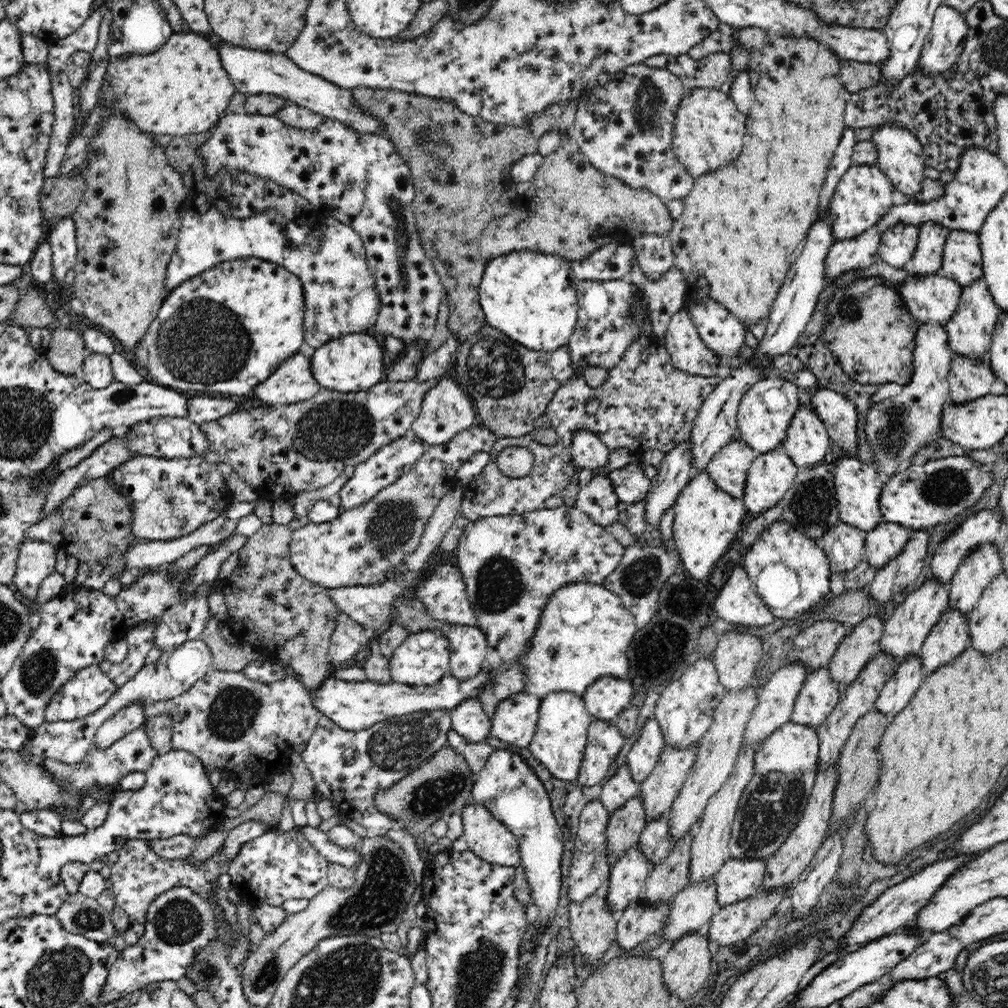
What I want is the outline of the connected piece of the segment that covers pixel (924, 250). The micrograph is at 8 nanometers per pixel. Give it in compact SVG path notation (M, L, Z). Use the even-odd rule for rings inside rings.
M928 221L919 226L919 237L912 264L915 276L932 276L941 273L943 246L949 235L942 225Z

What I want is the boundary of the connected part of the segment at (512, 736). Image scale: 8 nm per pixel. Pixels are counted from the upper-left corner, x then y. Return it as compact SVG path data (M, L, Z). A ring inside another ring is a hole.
M526 692L499 702L491 718L490 734L502 742L528 748L536 732L541 698Z

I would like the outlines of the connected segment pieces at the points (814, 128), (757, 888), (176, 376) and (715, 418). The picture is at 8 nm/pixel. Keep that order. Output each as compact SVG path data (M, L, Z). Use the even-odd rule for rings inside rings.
M734 28L733 40L739 40L743 46L748 50L751 50L751 66L758 72L758 82L755 86L756 100L753 104L754 110L750 112L748 116L748 132L752 134L750 138L746 138L744 142L744 150L742 154L728 166L722 166L718 172L714 172L708 175L702 175L695 178L692 190L688 193L688 196L683 198L684 212L680 215L678 220L673 222L672 228L668 234L668 239L672 245L672 251L676 255L674 260L674 267L684 275L686 279L686 286L688 293L685 296L684 306L690 306L692 303L699 305L708 299L720 303L720 305L726 307L730 313L742 323L746 328L750 328L755 324L767 325L771 308L773 307L775 298L779 293L780 287L784 282L785 276L789 271L790 265L793 263L792 254L794 250L798 248L798 244L804 240L808 228L810 228L812 222L816 220L819 212L818 198L820 198L820 188L826 180L826 174L828 174L828 168L830 168L830 162L834 158L834 152L836 152L836 146L840 142L842 132L844 132L844 99L842 94L846 94L847 90L842 87L842 83L838 81L836 72L838 72L838 60L840 59L836 54L832 53L826 45L818 43L818 41L812 39L812 37L802 37L801 40L793 40L792 36L786 37L786 35L775 34L762 28ZM756 122L776 122L776 130L782 132L782 134L774 134L772 138L762 138L758 132L754 132L752 128L758 128Z
M729 859L714 876L720 908L756 897L762 891L766 870L763 860Z
M247 258L231 260L217 264L214 268L201 272L198 276L190 277L174 290L170 290L161 300L161 306L158 308L155 317L147 328L143 338L144 346L148 350L148 371L152 375L157 385L173 389L174 391L190 392L217 392L229 395L229 398L243 399L268 380L268 378L278 369L286 358L290 358L294 352L300 350L304 342L304 291L302 283L296 275L292 274L286 268L260 260L260 258Z
M750 359L744 368L732 370L730 376L721 384L718 384L716 389L706 398L694 419L688 440L688 442L691 442L690 465L696 471L694 476L706 471L710 459L722 448L728 446L737 436L737 411L741 399L747 390L760 380L761 368Z

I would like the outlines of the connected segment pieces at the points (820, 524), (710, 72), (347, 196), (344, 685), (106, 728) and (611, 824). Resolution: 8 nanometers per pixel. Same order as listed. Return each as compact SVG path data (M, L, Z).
M822 464L822 466L816 465L816 468L799 469L793 485L786 491L780 504L776 504L772 510L764 512L756 520L751 520L746 526L746 530L742 532L741 542L744 542L749 549L760 539L764 529L770 528L776 521L788 521L822 548L825 532L828 532L832 525L840 521L834 486L835 472L835 464Z
M714 53L702 60L693 59L689 54L658 54L646 58L642 63L650 68L672 71L688 92L695 88L720 89L730 71L734 69L729 53Z
M244 112L222 117L212 136L201 146L200 152L206 163L207 174L216 174L223 169L226 172L255 174L292 189L308 199L315 209L352 227L364 240L363 245L368 252L367 263L375 276L376 290L380 295L381 307L374 328L383 335L400 339L406 345L424 342L424 338L436 326L444 287L422 246L417 229L415 208L412 206L415 197L412 173L404 159L396 153L390 139L377 134L360 134L351 126L330 118L326 118L315 131L306 131L284 126L275 114Z
M487 665L471 679L458 681L450 675L441 678L435 685L413 687L412 685L391 683L378 684L372 681L356 682L354 679L345 681L334 676L329 676L316 688L308 690L308 697L314 705L314 709L330 719L332 723L347 731L366 730L374 727L375 723L386 722L395 716L408 715L410 712L422 712L422 710L452 710L462 700L470 696L478 696L482 686L492 686L492 679L488 675Z
M140 703L121 708L112 718L106 719L104 724L98 727L95 744L96 749L110 748L124 735L136 730L140 724L144 724L144 706Z
M632 797L622 808L609 815L604 833L611 866L624 851L637 846L639 835L647 823L640 797Z

